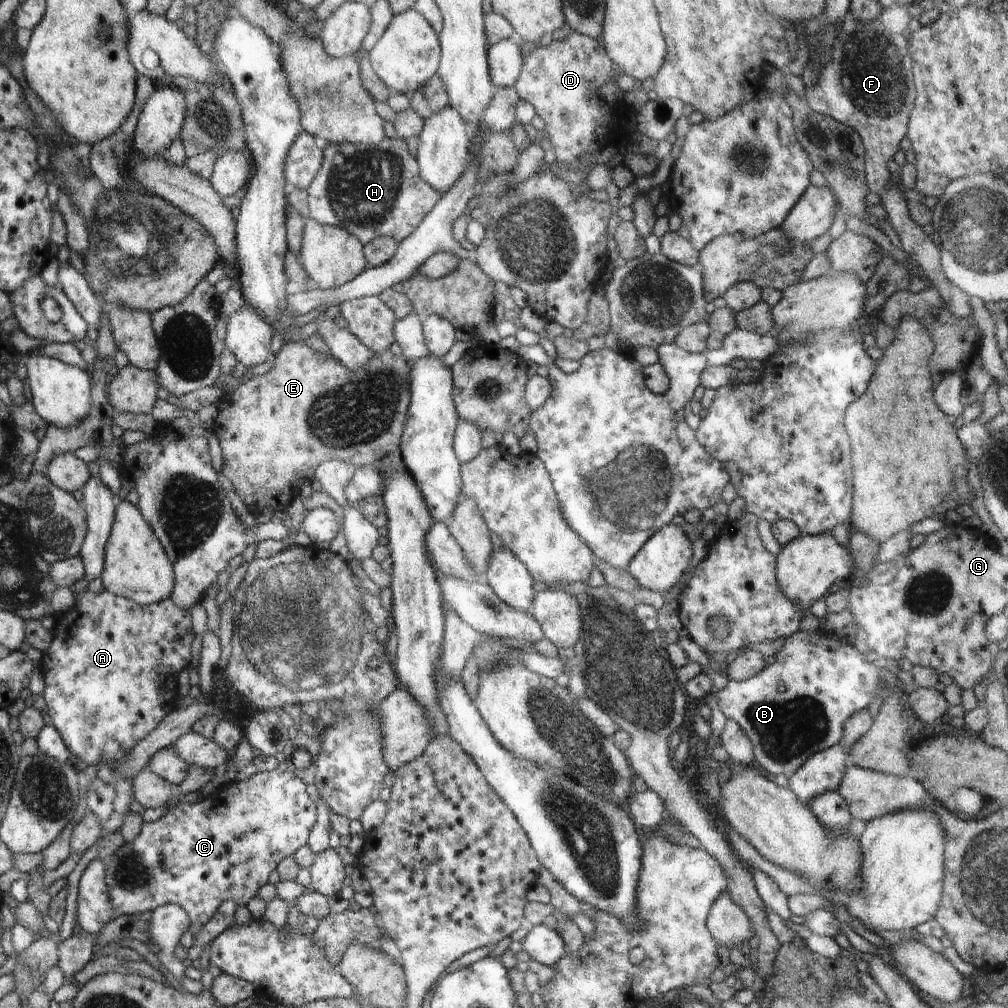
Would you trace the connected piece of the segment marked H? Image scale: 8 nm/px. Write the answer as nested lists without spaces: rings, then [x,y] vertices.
[[[384,138],[382,144],[376,144],[376,148],[360,148],[352,143],[327,143],[320,170],[307,188],[307,216],[323,225],[345,228],[363,245],[371,243],[376,237],[400,242],[416,230],[439,198],[439,194],[420,176],[417,160],[408,153],[404,139]]]

